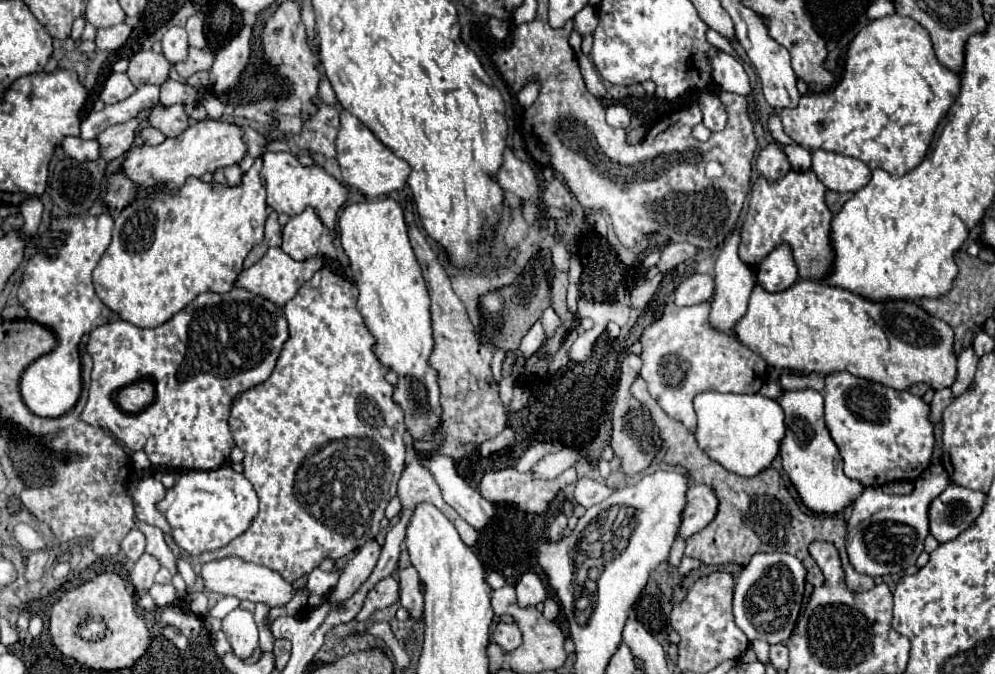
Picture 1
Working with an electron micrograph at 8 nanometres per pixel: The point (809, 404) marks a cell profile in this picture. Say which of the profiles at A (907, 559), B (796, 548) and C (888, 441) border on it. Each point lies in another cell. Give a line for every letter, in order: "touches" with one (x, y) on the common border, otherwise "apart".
A: touches (859, 495)
B: touches (825, 513)
C: touches (836, 444)

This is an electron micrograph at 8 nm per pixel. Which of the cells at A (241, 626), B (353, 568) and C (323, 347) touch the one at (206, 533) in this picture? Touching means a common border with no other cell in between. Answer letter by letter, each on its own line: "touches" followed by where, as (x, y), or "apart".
A: apart
B: apart
C: touches (250, 522)

